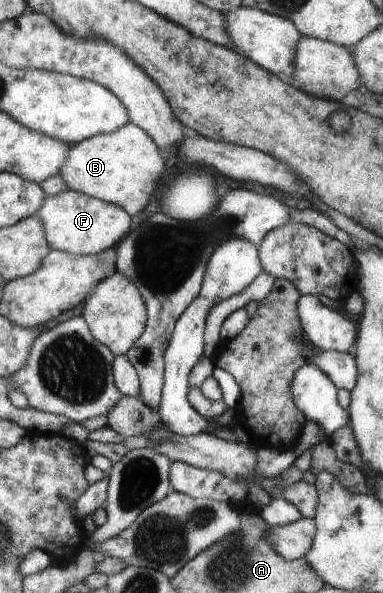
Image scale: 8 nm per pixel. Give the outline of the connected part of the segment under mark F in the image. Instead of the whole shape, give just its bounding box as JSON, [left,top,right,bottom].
[36,190,131,256]

